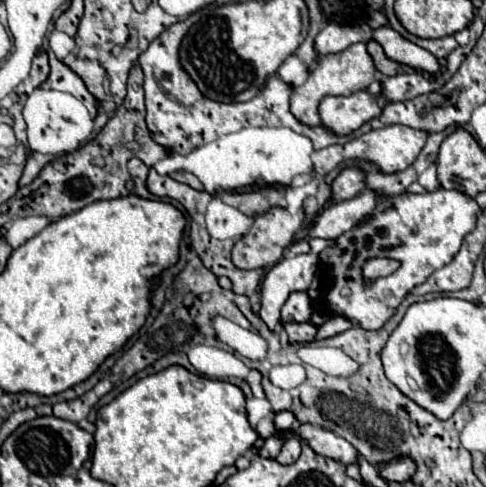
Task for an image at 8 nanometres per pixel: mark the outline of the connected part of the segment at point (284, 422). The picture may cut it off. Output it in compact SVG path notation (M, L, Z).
M289 410L277 412L277 414L275 414L275 428L277 428L279 432L285 432L285 430L289 430L289 428L293 426L295 420L297 420L297 418L295 418Z

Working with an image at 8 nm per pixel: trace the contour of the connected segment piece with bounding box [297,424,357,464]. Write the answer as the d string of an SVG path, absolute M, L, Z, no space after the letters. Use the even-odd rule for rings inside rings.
M301 424L297 428L297 436L307 440L309 446L313 446L313 450L317 450L317 454L333 458L341 464L355 464L355 460L357 460L357 450L345 438L341 438L325 428L319 428L313 424Z

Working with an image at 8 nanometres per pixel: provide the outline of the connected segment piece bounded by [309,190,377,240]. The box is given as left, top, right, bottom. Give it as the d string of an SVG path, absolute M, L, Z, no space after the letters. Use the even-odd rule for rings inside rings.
M367 190L365 194L359 194L351 200L337 202L319 216L315 228L309 232L309 236L333 240L333 238L341 236L343 232L351 230L363 216L367 216L373 210L375 204L377 204L377 196L371 190Z

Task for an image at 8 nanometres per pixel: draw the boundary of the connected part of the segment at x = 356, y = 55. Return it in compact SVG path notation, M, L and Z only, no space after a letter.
M363 42L351 44L347 50L339 54L329 54L321 58L317 68L309 74L307 82L293 90L295 96L291 94L291 114L305 126L319 126L321 122L319 122L317 106L323 100L323 96L349 96L353 92L365 90L373 82L373 74L375 74L375 66Z

